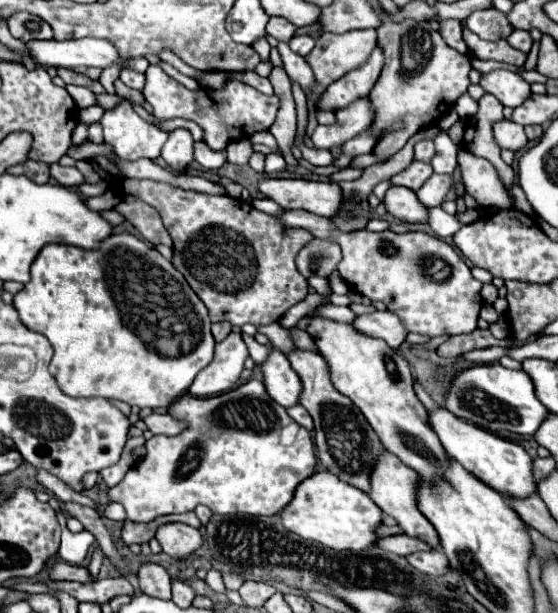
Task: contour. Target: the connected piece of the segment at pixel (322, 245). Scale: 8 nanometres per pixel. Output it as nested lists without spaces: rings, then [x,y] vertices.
[[[312,239],[296,257],[298,271],[304,277],[328,277],[340,263],[340,247],[334,241]]]

